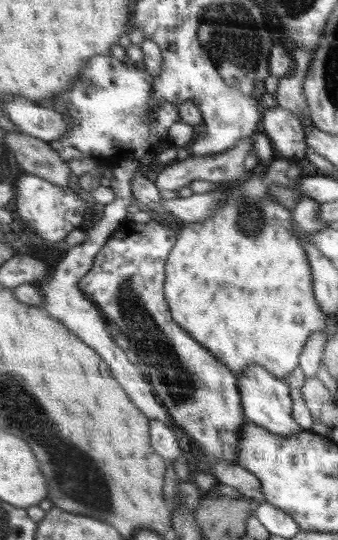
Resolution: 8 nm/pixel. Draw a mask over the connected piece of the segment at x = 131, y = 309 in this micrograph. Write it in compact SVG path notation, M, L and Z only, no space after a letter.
M124 220L108 238L102 250L98 252L92 270L79 281L79 290L85 292L93 304L107 316L109 323L115 323L127 338L131 350L141 362L149 368L149 379L155 386L179 386L179 388L155 388L159 400L179 420L179 426L195 441L206 456L226 460L231 464L238 463L238 446L240 432L247 422L243 416L243 404L238 384L238 377L227 365L217 360L207 349L199 345L189 332L181 330L171 319L171 311L165 300L164 281L165 263L170 251L177 242L177 229L174 223L151 220L147 223L134 223Z

